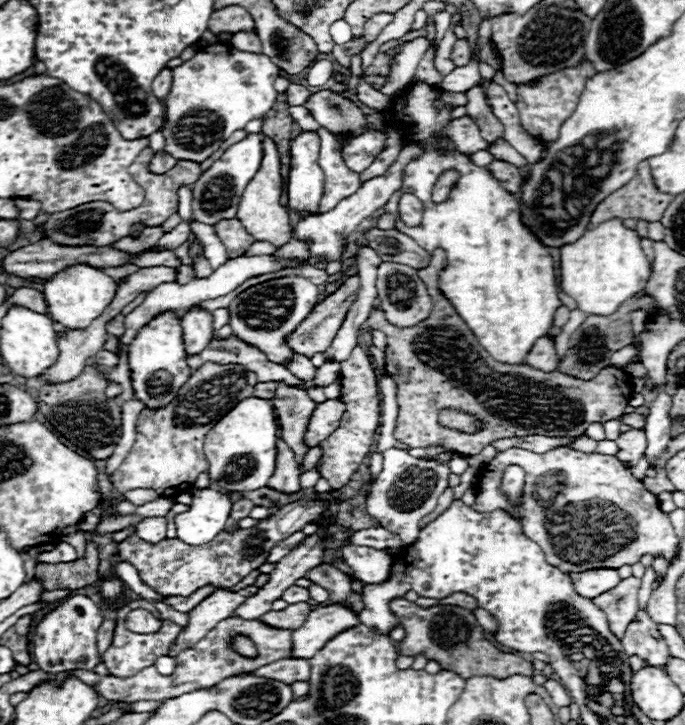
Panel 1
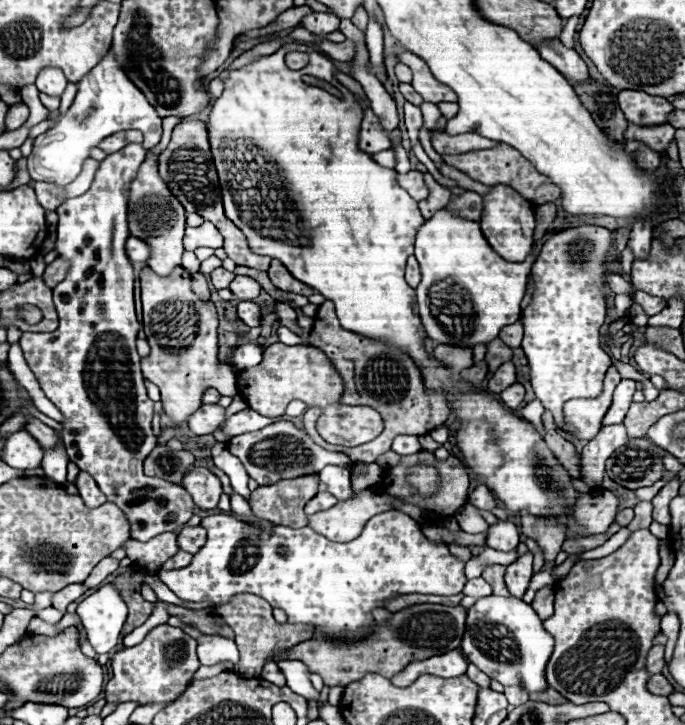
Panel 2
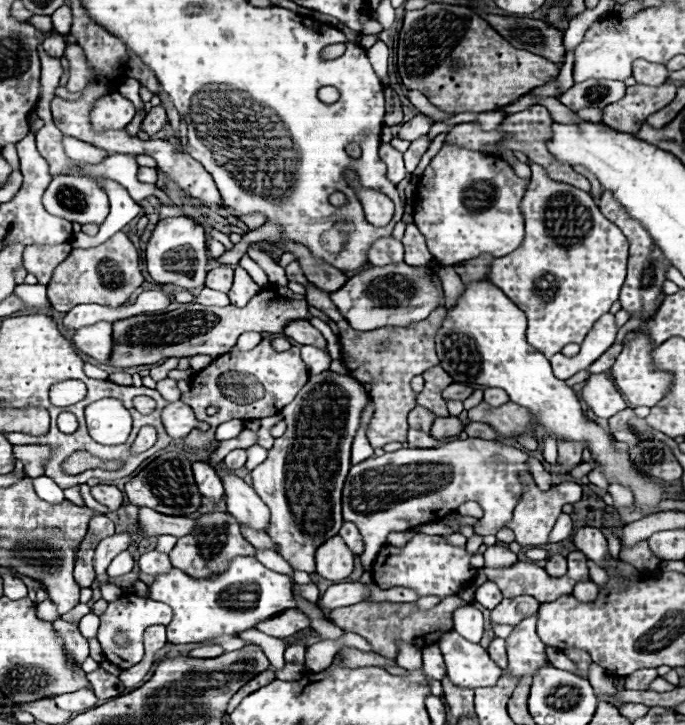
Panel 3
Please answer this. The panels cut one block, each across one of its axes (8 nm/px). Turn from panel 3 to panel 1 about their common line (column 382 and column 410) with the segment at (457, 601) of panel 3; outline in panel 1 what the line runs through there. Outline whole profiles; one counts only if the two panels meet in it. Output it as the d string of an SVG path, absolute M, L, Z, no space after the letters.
M396 598L390 602L390 610L400 618L406 638L404 646L400 646L400 654L420 656L424 654L428 660L436 660L442 668L460 674L464 680L472 676L494 676L494 678L508 678L512 674L532 676L534 668L524 658L516 654L502 652L484 636L482 626L476 622L474 614L460 606L432 606L420 608L414 602L404 598Z

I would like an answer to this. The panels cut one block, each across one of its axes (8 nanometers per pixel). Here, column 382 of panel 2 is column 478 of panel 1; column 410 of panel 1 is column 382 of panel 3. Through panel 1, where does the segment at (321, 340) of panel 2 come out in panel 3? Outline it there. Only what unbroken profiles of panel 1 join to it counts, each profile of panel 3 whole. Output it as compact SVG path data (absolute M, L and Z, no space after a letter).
M306 288L308 304L326 312L338 324L338 342L342 348L342 362L350 370L350 376L364 386L368 396L374 402L374 414L366 428L366 438L372 448L384 448L392 442L406 442L408 436L408 412L416 406L416 394L410 388L410 380L420 376L424 370L438 366L438 356L434 350L434 334L440 328L446 308L438 306L430 318L414 322L414 326L386 326L372 332L360 332L348 326L348 322L338 314L336 306L330 302L330 296L324 290Z

